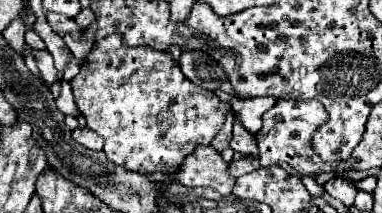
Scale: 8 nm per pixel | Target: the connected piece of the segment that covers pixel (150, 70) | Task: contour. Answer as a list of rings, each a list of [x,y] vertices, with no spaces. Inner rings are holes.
[[[120,34],[102,38],[94,44],[90,56],[82,62],[80,74],[70,82],[78,110],[84,114],[88,128],[104,138],[104,152],[108,160],[140,174],[174,174],[180,170],[180,162],[184,162],[184,158],[192,154],[198,144],[208,146],[212,142],[212,138],[224,126],[226,114],[232,106],[230,102],[222,102],[214,92],[208,92],[184,78],[178,62],[170,52],[158,52],[148,46],[130,48],[124,46],[122,40],[124,38],[120,38]]]

